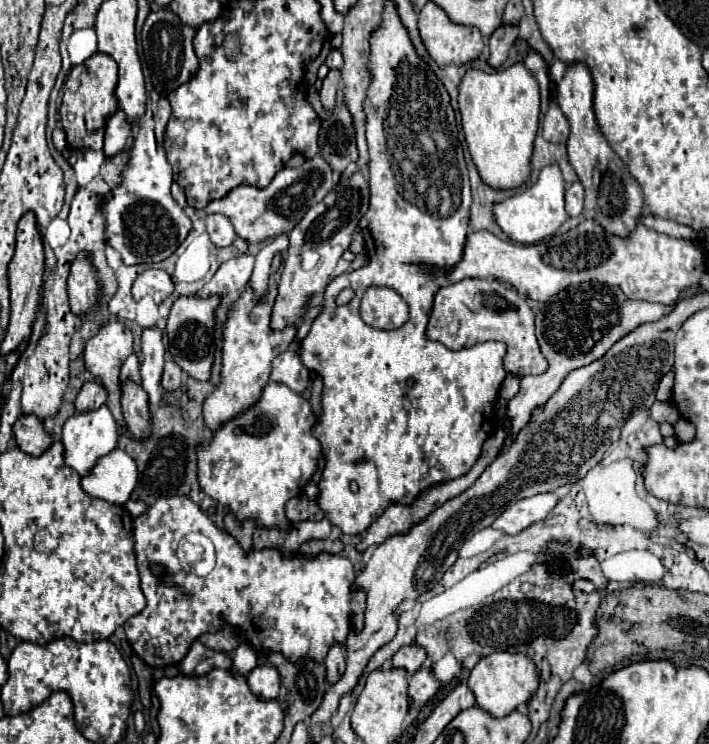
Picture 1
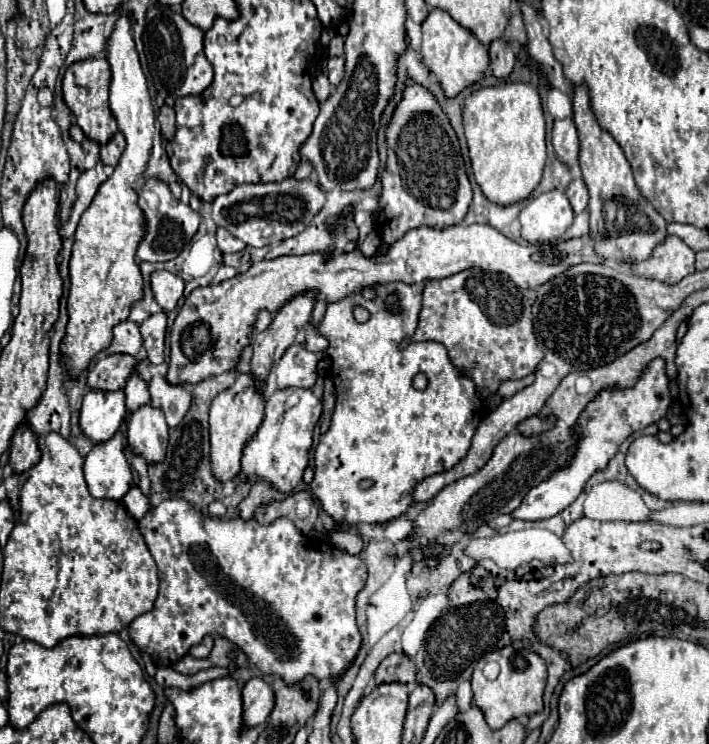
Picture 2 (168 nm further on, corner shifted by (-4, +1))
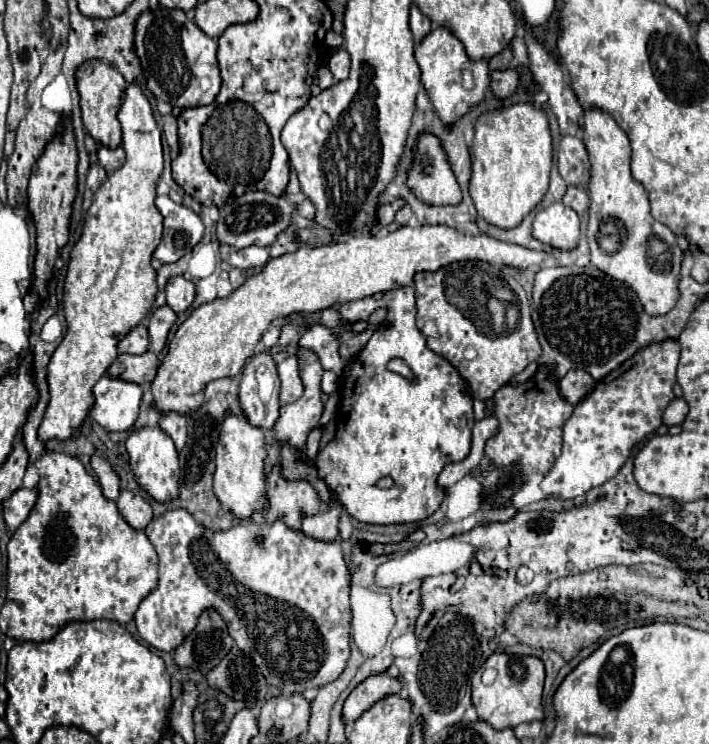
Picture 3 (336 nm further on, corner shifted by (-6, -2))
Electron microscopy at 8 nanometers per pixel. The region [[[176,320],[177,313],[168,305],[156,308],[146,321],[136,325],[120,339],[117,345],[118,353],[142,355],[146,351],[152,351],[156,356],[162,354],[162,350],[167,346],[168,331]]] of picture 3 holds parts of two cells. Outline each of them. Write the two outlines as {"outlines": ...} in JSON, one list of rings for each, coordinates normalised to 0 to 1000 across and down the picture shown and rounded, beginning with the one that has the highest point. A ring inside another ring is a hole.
{"outlines":[[[[237,410],[220,414],[217,421],[206,427],[210,472],[214,472],[220,478],[228,476],[228,470],[236,465],[237,445],[248,430],[250,421],[243,418]]],[[[206,431],[192,437],[189,442],[175,450],[165,464],[168,476],[200,477],[210,472],[210,450],[207,445]]]]}

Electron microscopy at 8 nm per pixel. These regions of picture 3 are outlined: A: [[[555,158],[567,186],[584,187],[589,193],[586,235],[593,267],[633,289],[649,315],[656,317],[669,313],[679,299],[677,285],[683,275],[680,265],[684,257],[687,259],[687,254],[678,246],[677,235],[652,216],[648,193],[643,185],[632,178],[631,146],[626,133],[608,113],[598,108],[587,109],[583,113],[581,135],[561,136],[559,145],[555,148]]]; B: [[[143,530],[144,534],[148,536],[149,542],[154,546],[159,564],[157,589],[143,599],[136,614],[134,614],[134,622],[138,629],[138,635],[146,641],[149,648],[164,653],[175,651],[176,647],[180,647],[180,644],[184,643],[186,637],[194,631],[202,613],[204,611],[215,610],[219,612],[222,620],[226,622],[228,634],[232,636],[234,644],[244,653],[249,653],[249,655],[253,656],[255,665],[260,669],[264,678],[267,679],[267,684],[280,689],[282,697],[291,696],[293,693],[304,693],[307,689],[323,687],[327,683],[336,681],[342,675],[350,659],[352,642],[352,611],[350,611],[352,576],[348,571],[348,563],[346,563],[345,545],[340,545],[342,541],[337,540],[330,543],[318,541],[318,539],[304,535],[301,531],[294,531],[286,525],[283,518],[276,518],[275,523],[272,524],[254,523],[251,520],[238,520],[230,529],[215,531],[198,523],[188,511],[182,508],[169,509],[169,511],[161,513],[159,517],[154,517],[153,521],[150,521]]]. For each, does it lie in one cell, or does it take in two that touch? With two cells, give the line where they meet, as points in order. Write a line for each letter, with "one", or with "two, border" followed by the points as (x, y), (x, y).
A: two, border (581, 134), (590, 163), (587, 187)
B: one

